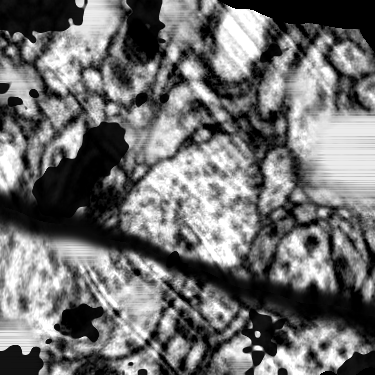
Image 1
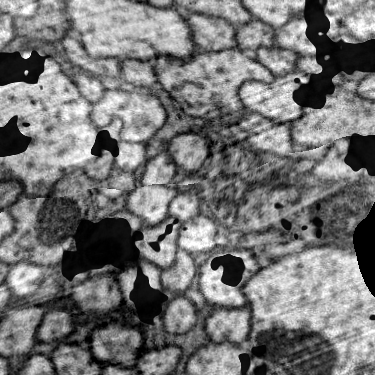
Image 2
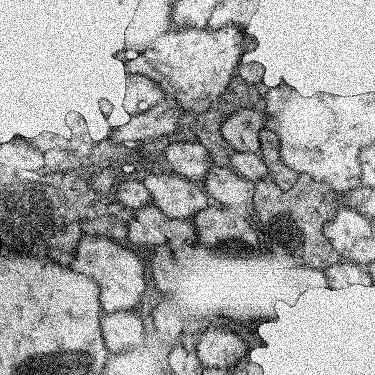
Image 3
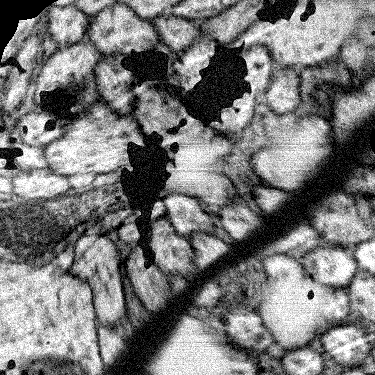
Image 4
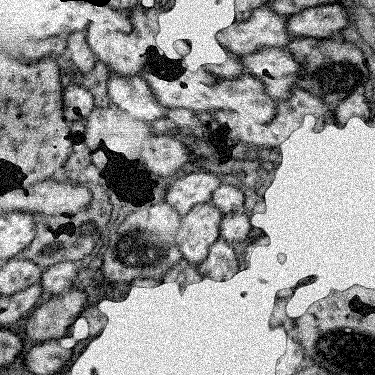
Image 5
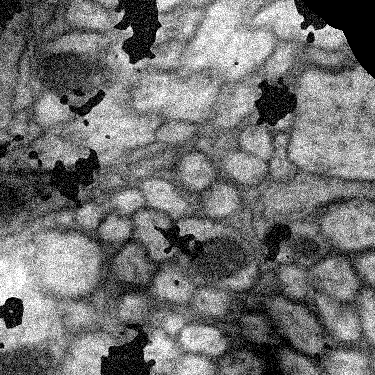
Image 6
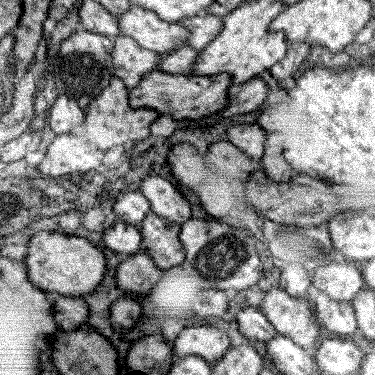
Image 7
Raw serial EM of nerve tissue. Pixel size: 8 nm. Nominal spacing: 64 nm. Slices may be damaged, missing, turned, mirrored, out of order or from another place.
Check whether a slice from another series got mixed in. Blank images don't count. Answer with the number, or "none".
1

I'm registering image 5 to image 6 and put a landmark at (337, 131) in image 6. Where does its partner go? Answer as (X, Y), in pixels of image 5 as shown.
(25, 129)

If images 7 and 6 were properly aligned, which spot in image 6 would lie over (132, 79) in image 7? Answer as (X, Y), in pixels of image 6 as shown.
(136, 77)

